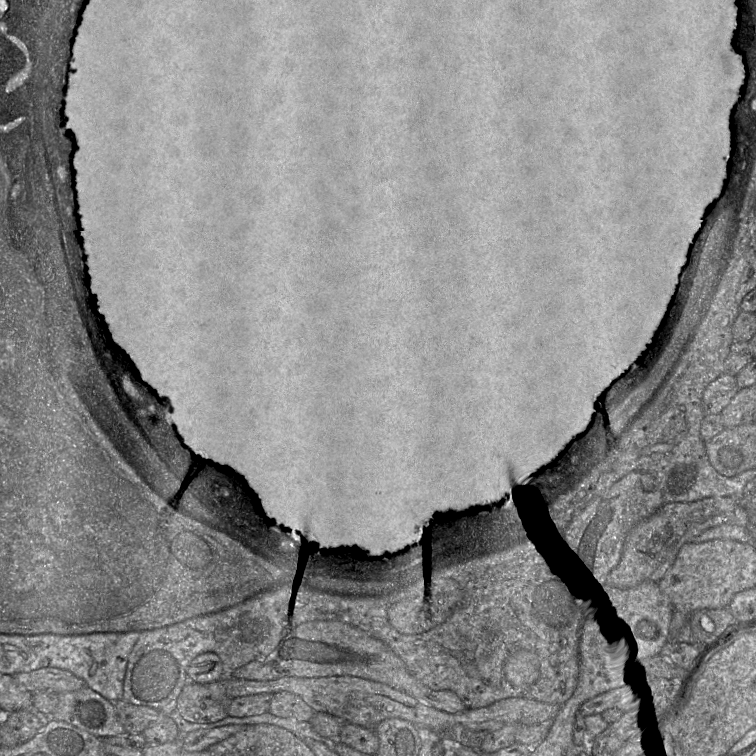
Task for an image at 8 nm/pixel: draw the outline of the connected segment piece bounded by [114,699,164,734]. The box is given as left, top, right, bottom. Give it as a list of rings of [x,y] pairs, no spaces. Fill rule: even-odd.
[[[123,699],[115,702],[114,707],[125,732],[130,734],[142,733],[147,726],[164,715],[154,708],[134,705]]]

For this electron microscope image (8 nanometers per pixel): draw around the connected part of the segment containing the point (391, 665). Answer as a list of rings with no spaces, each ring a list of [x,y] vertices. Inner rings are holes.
[[[329,621],[320,622],[314,629],[295,638],[282,641],[267,656],[253,660],[231,673],[231,678],[268,681],[284,677],[320,678],[329,676],[354,676],[386,684],[415,698],[427,707],[448,714],[458,714],[466,707],[452,691],[435,691],[418,680],[402,659],[382,641],[353,626]]]

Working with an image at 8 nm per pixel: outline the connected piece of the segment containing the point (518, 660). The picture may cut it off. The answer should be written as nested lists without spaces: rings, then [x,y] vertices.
[[[515,650],[504,664],[504,676],[518,689],[528,690],[539,678],[539,659],[527,650]]]

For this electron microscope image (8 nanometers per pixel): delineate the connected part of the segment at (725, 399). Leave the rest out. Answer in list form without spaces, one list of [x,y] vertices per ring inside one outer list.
[[[724,373],[718,377],[703,393],[703,408],[706,415],[720,414],[738,391],[736,375]]]

